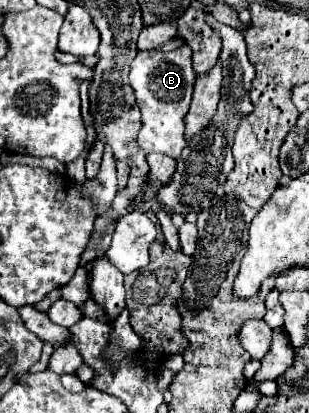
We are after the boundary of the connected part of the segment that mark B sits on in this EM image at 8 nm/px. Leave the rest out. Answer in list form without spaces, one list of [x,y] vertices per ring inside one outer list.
[[[186,43],[174,51],[138,51],[130,65],[130,85],[136,93],[136,103],[142,111],[142,129],[138,133],[138,145],[146,153],[162,153],[178,159],[184,141],[184,115],[188,113],[194,85],[194,69],[190,63],[190,47]]]

